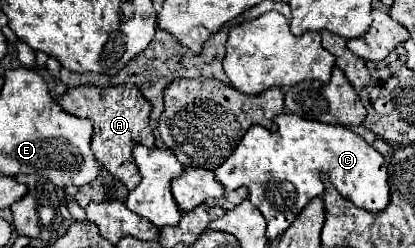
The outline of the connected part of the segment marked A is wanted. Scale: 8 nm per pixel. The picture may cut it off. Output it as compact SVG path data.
M122 84L122 86L112 86L112 88L98 88L98 86L78 86L78 88L68 88L60 100L60 108L68 114L80 116L80 118L90 118L94 122L94 142L92 150L98 158L98 162L114 174L120 182L124 182L130 190L138 186L140 176L138 168L132 160L132 148L134 143L139 143L148 148L155 147L155 137L148 116L150 116L150 102L142 96L142 92L136 86Z

